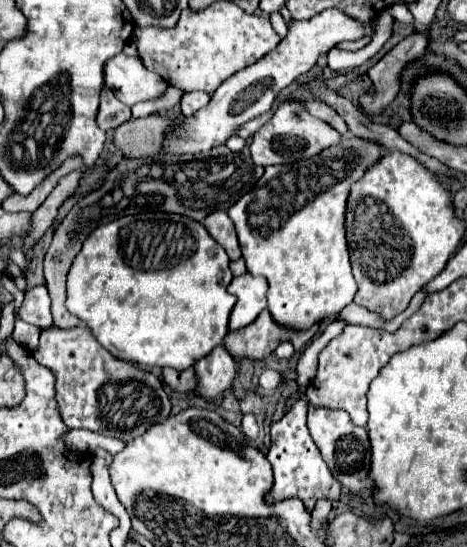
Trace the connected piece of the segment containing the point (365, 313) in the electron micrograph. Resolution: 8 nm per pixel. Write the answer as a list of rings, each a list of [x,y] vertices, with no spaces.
[[[423,291],[415,293],[415,297],[411,299],[411,305],[409,305],[403,313],[399,313],[397,317],[393,317],[391,321],[385,321],[381,315],[377,315],[377,313],[373,313],[373,311],[369,311],[369,309],[363,309],[363,307],[359,307],[359,305],[355,305],[355,303],[347,305],[347,307],[339,313],[339,317],[347,317],[347,323],[349,323],[349,325],[365,325],[365,327],[375,327],[375,329],[385,329],[385,331],[397,331],[399,325],[401,325],[411,313],[415,313],[415,309],[419,309],[419,305],[423,303],[425,295],[427,295],[427,293],[423,293]]]

